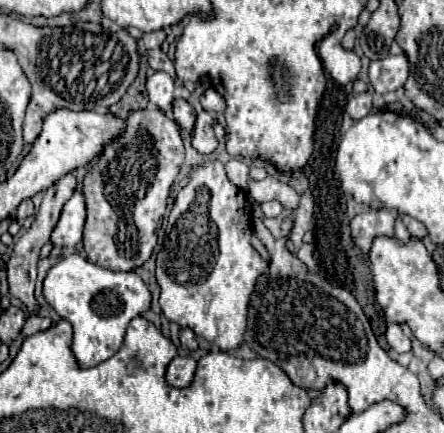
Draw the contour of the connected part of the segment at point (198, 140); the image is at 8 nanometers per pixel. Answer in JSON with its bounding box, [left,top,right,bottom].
[192,111,218,153]

